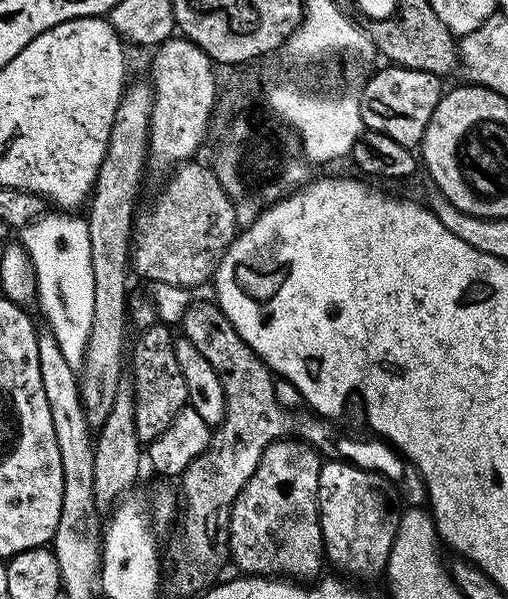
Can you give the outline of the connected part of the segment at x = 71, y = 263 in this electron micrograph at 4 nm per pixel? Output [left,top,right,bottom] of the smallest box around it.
[19,211,94,367]

